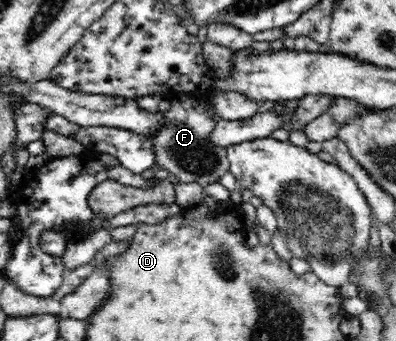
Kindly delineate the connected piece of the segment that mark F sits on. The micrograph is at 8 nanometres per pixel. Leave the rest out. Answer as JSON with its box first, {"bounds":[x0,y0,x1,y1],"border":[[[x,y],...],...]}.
{"bounds":[147,94,230,189],"border":[[[187,94],[183,95],[183,102],[180,99],[171,100],[169,110],[161,113],[165,124],[155,128],[156,132],[147,136],[153,144],[158,168],[165,168],[171,178],[178,182],[196,182],[203,189],[218,182],[218,179],[230,171],[227,147],[211,143],[211,134],[217,119],[213,116],[195,116],[195,100],[187,100]]]}

